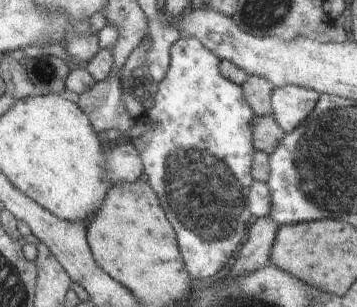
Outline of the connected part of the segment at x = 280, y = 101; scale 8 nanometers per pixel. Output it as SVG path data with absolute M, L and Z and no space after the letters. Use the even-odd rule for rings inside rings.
M283 86L272 93L274 117L285 132L300 126L320 99L320 92L301 86Z

